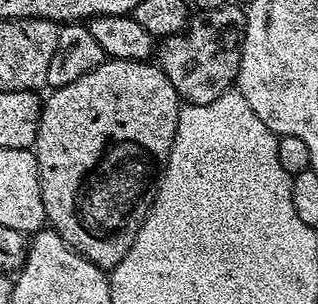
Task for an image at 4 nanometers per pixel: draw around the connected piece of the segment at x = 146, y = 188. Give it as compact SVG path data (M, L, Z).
M107 59L106 62L101 63L96 69L92 69L88 73L84 73L84 77L80 77L76 81L72 81L72 85L64 85L63 87L53 88L49 92L50 96L45 96L42 104L42 116L40 117L40 125L36 133L36 141L32 148L36 161L38 162L38 176L40 177L40 193L44 197L44 213L46 214L47 224L56 232L71 247L73 251L79 251L82 256L88 261L92 261L92 265L103 269L109 269L117 265L120 261L124 261L124 253L128 253L128 249L132 249L132 241L136 241L136 233L140 229L142 222L146 220L146 214L150 212L150 206L154 200L154 194L158 191L158 180L160 172L166 168L166 162L170 156L170 150L174 144L176 137L176 129L178 128L178 113L180 110L180 100L176 89L172 85L172 81L168 81L168 77L162 72L162 68L155 65L153 62L147 61L141 63L140 61L124 61L123 59Z

